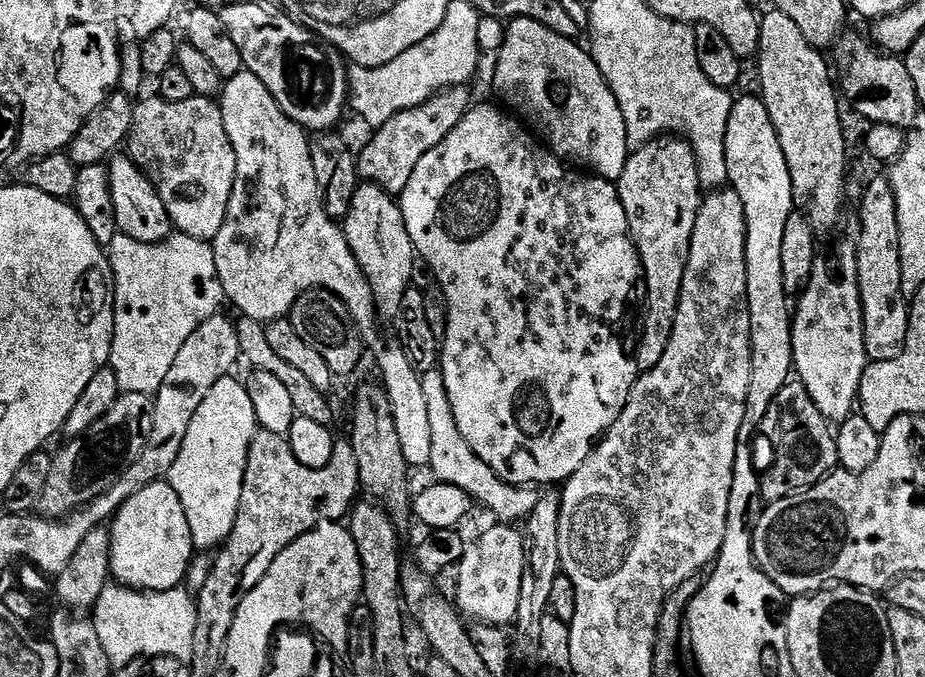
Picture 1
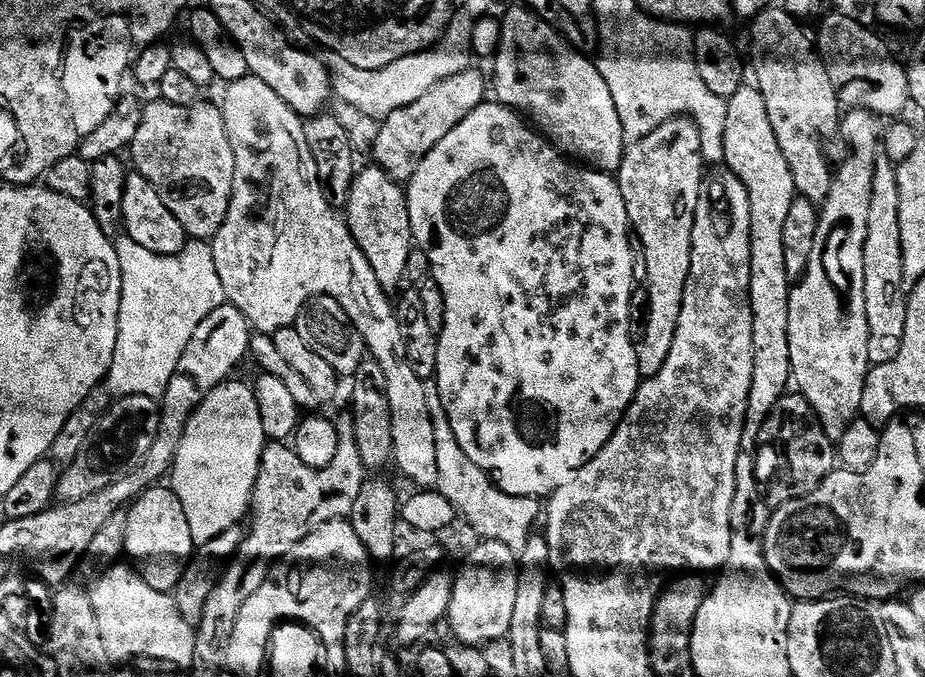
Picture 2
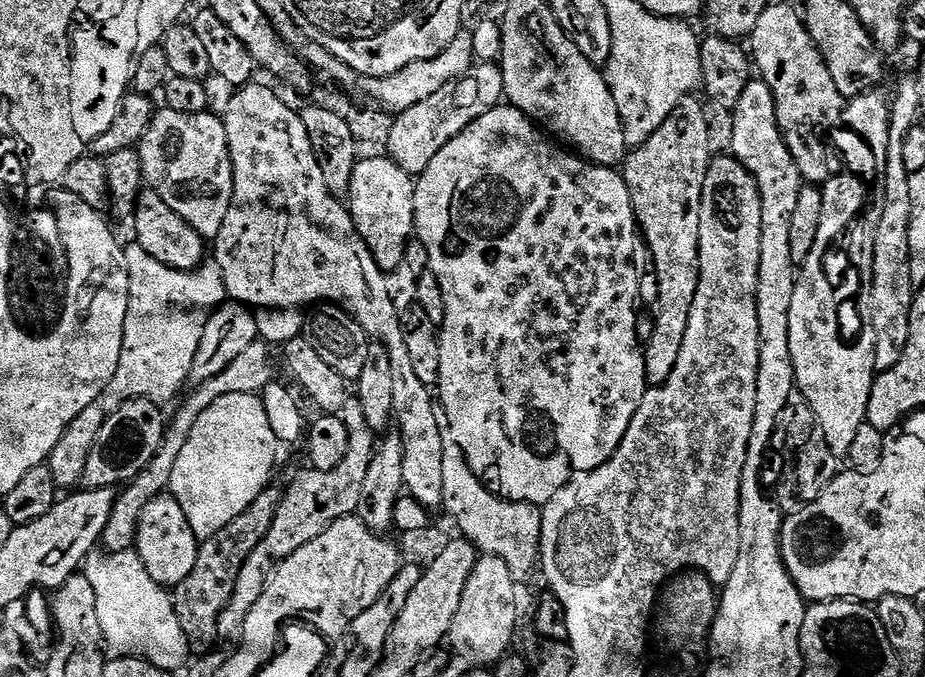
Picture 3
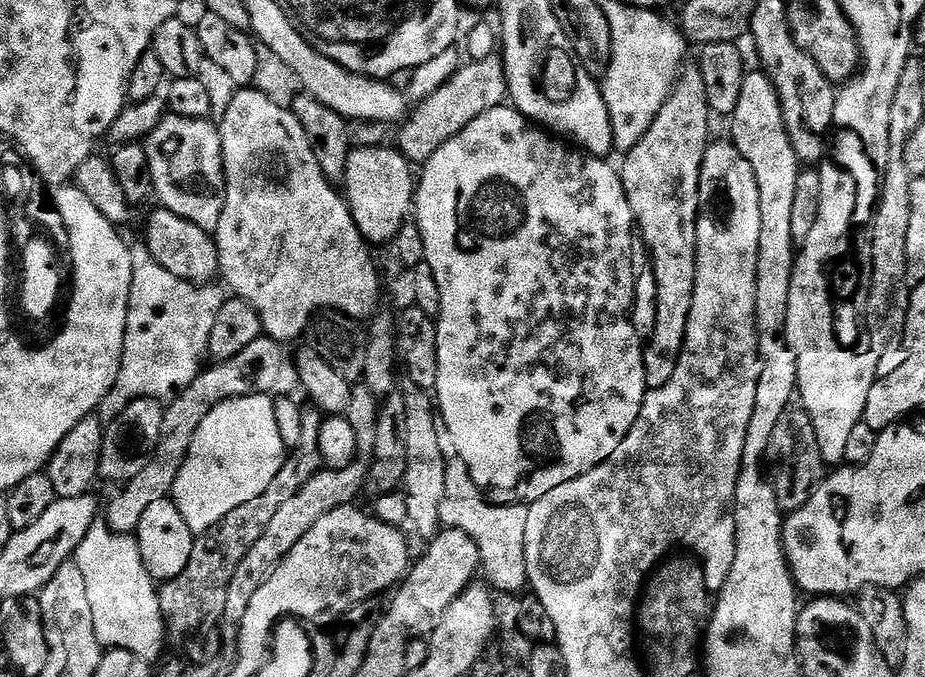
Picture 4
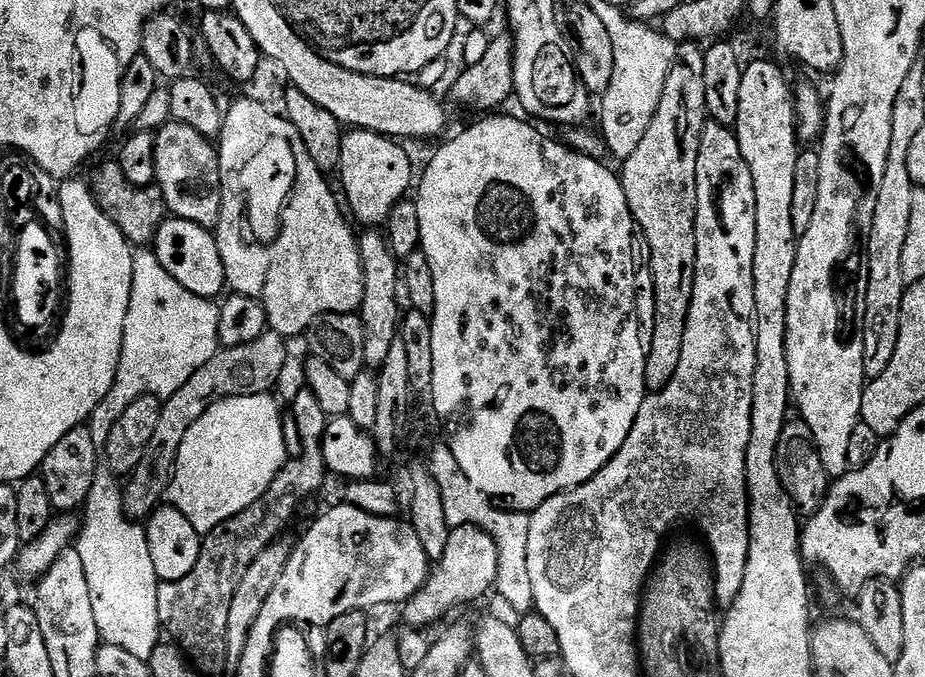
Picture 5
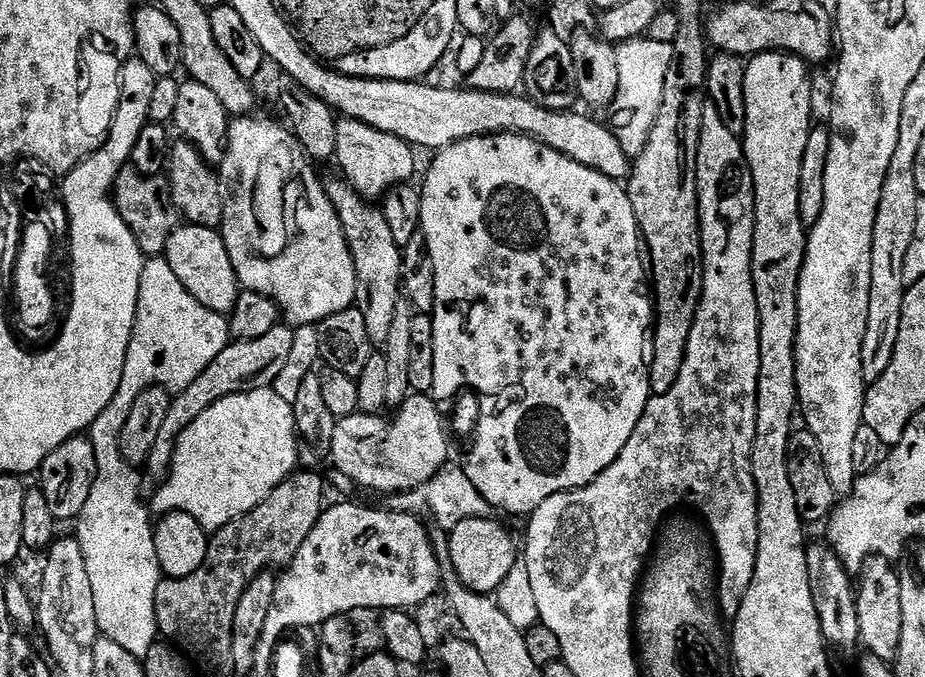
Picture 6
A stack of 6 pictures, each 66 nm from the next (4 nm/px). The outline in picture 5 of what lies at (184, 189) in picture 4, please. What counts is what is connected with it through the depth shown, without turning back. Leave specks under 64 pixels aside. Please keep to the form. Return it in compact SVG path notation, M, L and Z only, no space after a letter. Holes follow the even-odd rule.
M169 122L155 133L156 184L162 190L168 211L177 220L189 220L209 230L215 229L222 214L220 153L217 145L198 130Z

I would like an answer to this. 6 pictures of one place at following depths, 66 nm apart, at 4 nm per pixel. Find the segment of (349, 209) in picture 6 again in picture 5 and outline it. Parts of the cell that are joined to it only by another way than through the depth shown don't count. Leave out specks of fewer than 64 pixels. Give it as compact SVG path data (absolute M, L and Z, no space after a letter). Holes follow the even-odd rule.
M376 230L359 233L360 257L364 266L364 301L360 304L359 318L366 334L364 362L369 369L379 370L390 354L390 346L401 339L402 268L396 255L388 248L387 239Z

